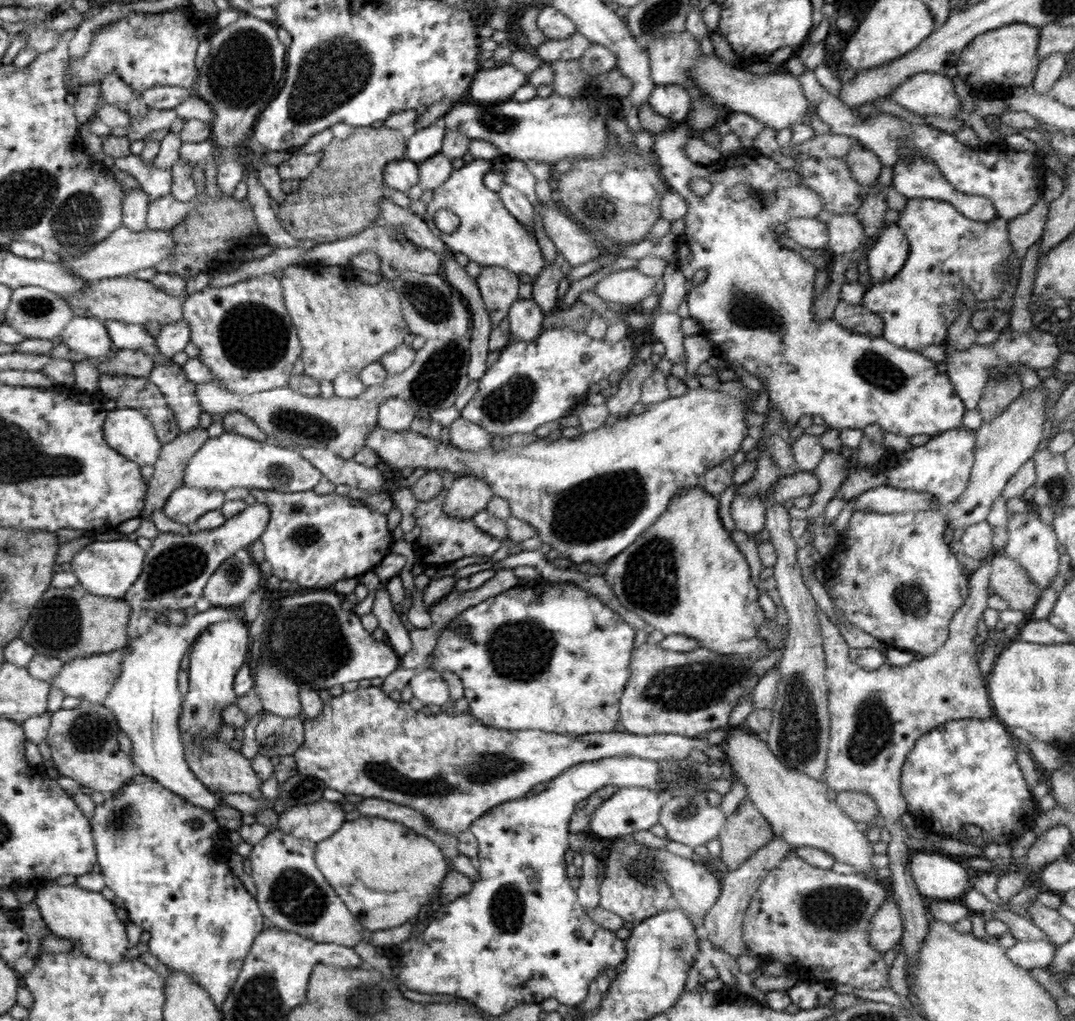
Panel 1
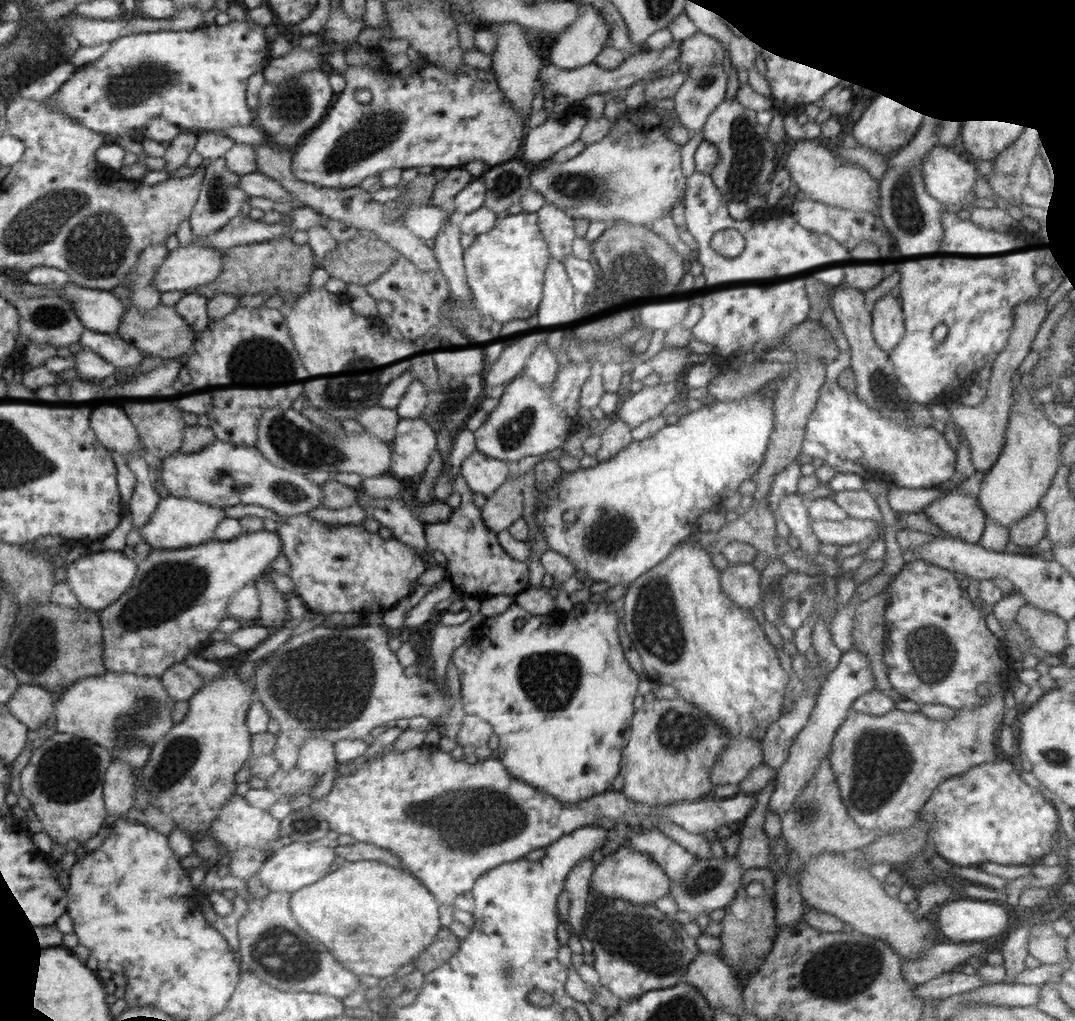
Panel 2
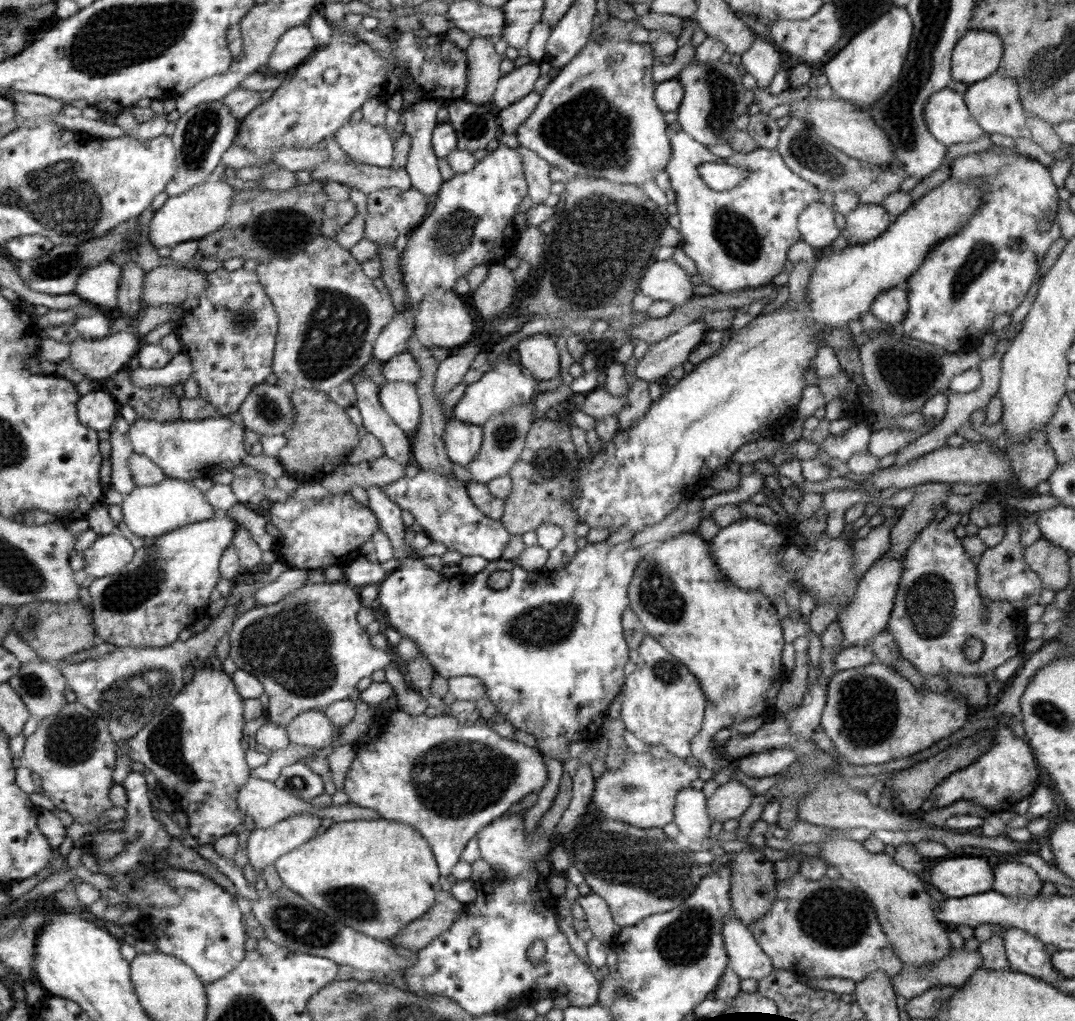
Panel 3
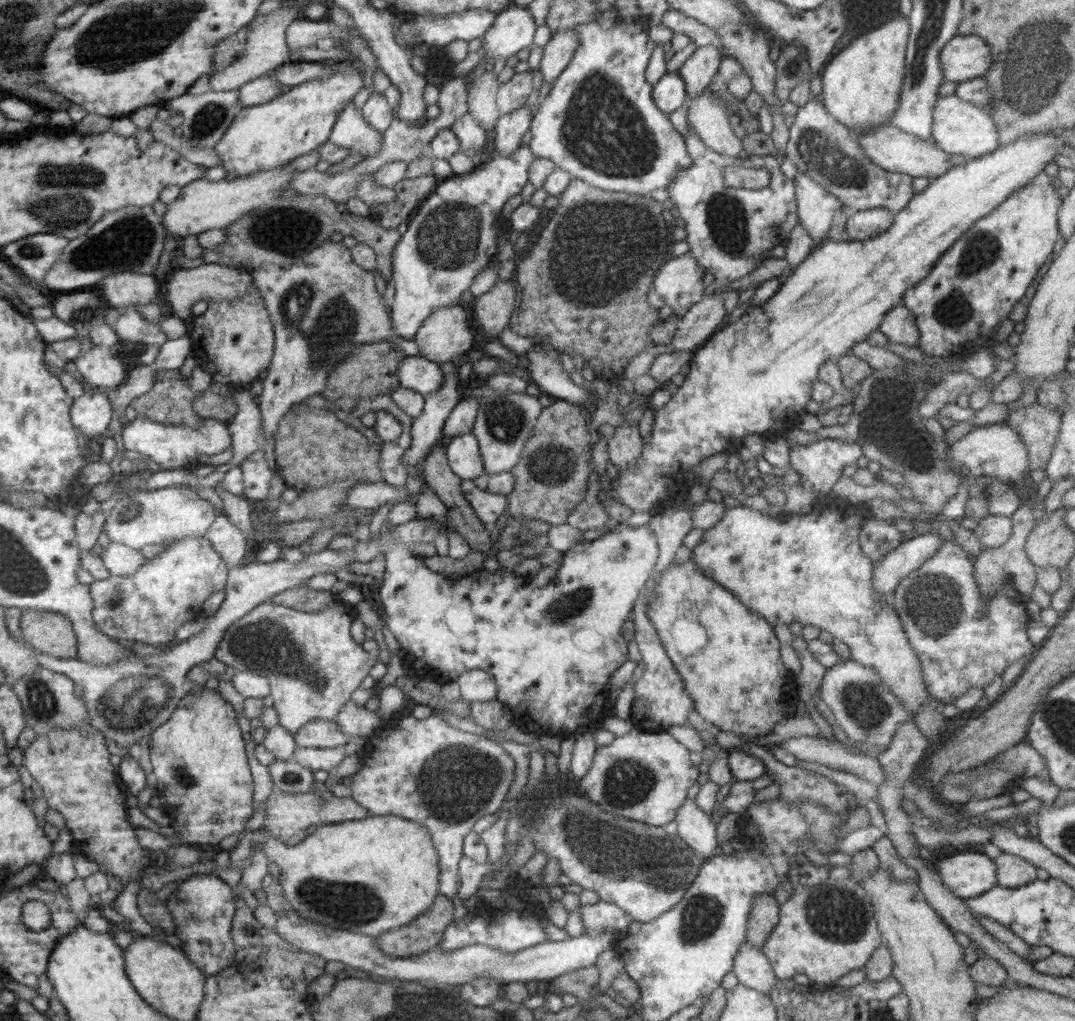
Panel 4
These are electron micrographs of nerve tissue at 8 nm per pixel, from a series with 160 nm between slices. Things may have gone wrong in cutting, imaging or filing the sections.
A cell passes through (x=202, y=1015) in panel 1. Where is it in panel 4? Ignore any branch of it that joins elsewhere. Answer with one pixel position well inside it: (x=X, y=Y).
(x=166, y=978)

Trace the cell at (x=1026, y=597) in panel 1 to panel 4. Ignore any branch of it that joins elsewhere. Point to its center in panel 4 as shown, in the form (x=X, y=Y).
(x=1051, y=544)

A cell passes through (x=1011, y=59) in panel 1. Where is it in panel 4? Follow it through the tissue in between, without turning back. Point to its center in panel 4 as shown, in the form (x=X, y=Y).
(x=966, y=57)

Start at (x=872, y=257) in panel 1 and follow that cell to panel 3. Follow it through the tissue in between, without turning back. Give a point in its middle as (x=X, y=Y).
(x=890, y=308)

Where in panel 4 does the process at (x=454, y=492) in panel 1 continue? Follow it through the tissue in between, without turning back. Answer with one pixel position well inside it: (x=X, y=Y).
(x=506, y=420)

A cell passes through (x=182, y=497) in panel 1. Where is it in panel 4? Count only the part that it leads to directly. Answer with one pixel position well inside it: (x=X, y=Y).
(x=176, y=513)

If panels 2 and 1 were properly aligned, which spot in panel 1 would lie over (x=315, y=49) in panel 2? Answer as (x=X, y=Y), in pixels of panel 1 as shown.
(x=270, y=9)

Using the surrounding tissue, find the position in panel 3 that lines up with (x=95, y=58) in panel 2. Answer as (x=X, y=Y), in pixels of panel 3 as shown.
(x=68, y=19)

